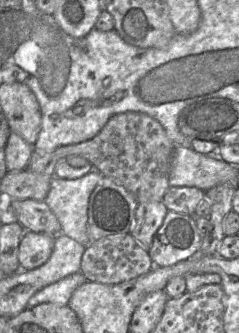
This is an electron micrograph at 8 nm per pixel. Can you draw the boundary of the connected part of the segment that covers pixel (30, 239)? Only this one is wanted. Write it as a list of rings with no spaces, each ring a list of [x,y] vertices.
[[[25,231],[18,251],[21,270],[33,270],[43,265],[51,256],[56,236]]]

